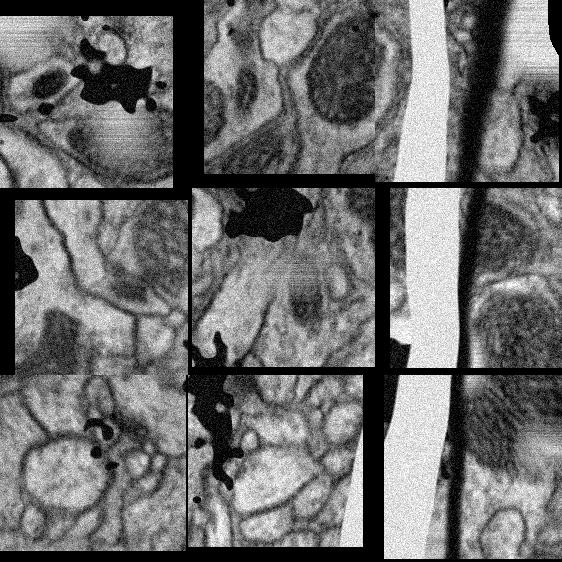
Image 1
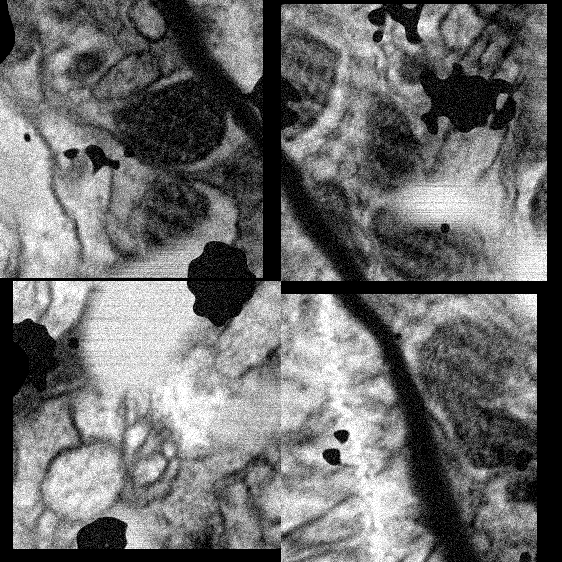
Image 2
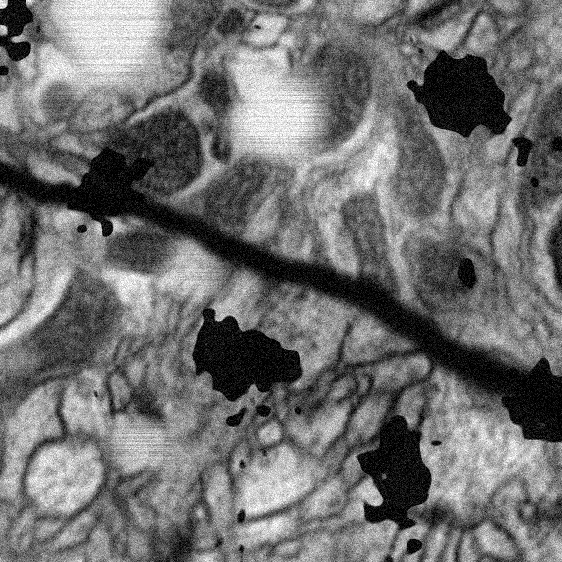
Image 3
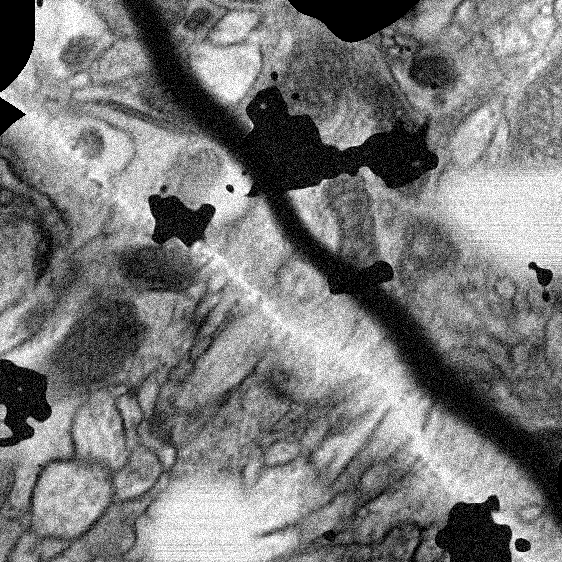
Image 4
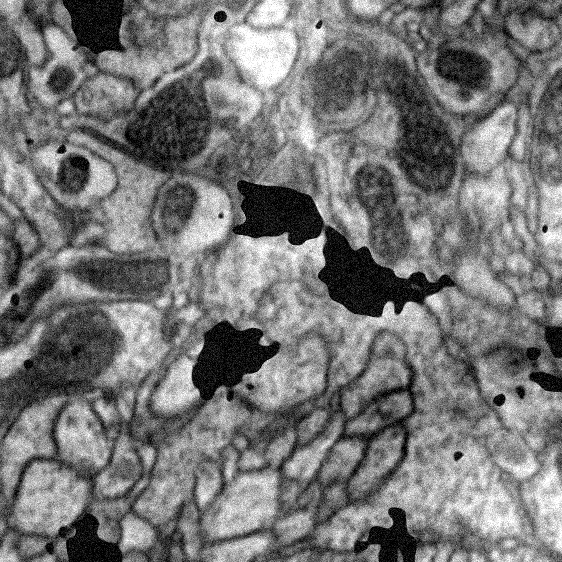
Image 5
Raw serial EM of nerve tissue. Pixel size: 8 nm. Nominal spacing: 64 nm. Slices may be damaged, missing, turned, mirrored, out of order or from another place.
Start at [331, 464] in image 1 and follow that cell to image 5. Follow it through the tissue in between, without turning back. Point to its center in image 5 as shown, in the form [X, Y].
[334, 497]

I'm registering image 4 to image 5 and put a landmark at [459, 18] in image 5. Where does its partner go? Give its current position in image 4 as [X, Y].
[435, 22]

